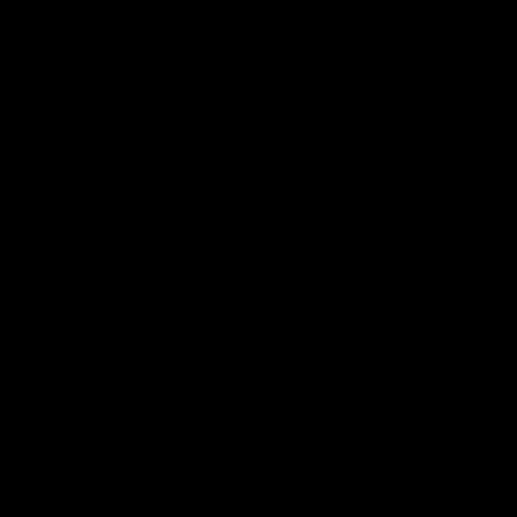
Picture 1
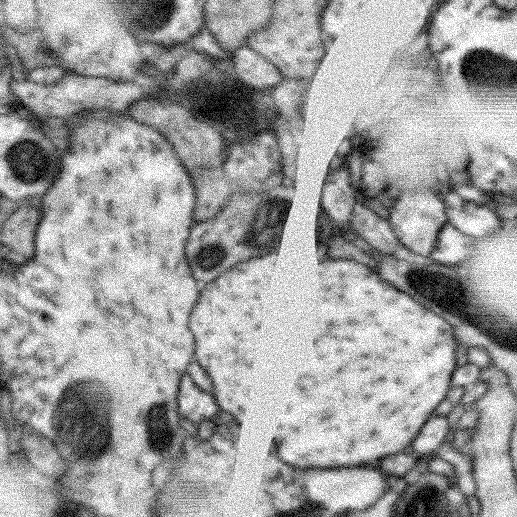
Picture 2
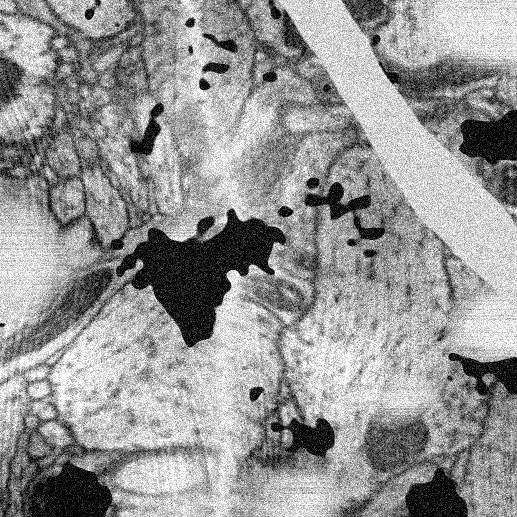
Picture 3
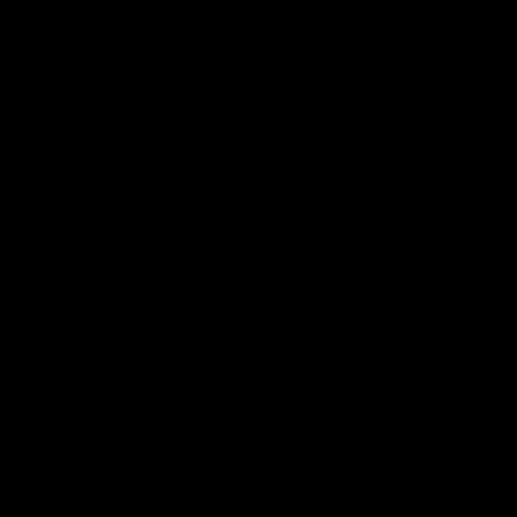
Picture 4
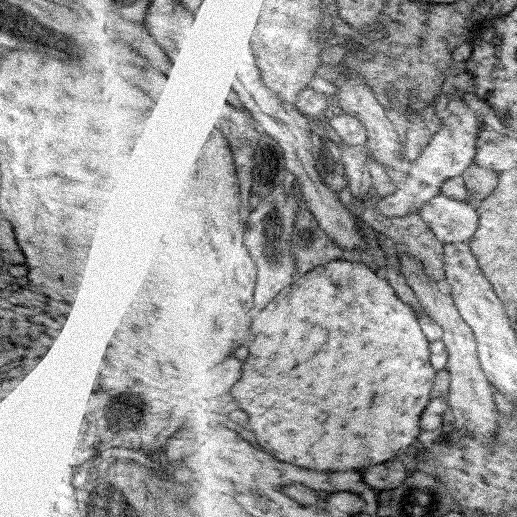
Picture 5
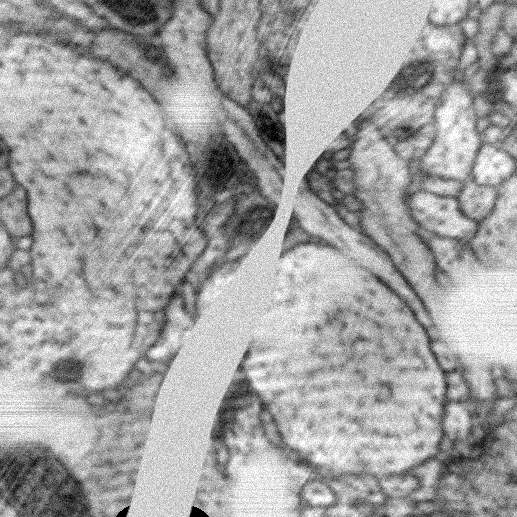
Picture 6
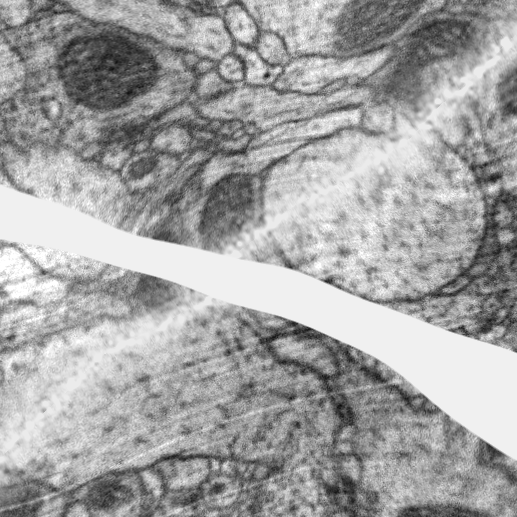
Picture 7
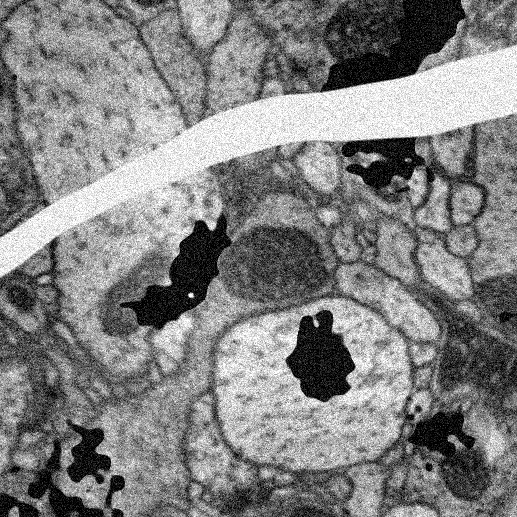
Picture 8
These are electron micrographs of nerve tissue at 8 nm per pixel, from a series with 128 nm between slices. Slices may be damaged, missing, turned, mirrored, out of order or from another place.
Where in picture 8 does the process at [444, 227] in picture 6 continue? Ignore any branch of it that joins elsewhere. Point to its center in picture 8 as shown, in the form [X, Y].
[435, 216]

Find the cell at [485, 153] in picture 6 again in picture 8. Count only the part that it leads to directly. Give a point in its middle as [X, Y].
[468, 197]

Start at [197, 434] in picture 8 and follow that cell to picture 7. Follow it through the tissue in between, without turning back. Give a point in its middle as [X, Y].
[445, 313]

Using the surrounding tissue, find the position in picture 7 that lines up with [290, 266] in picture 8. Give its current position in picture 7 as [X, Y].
[229, 208]

